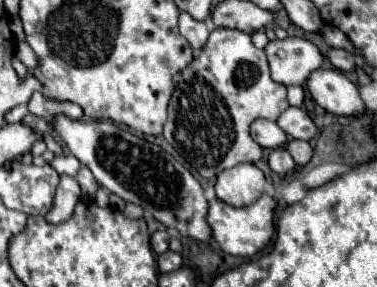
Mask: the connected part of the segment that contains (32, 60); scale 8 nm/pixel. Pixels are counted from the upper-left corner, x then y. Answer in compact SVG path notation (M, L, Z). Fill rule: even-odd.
M22 41L22 43L16 45L16 57L28 67L28 71L34 71L38 67L38 57L30 49L30 45L26 45L26 41Z

